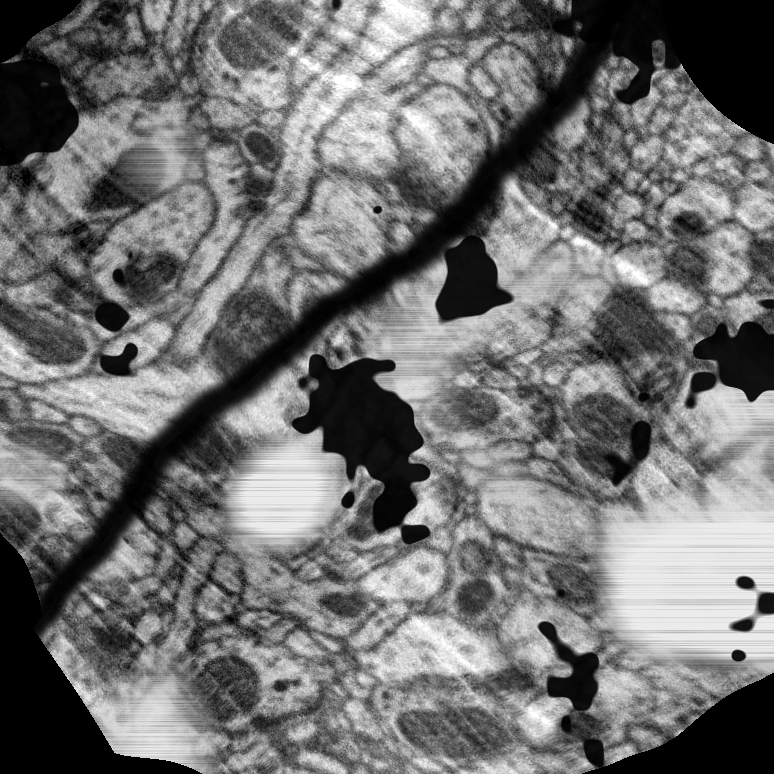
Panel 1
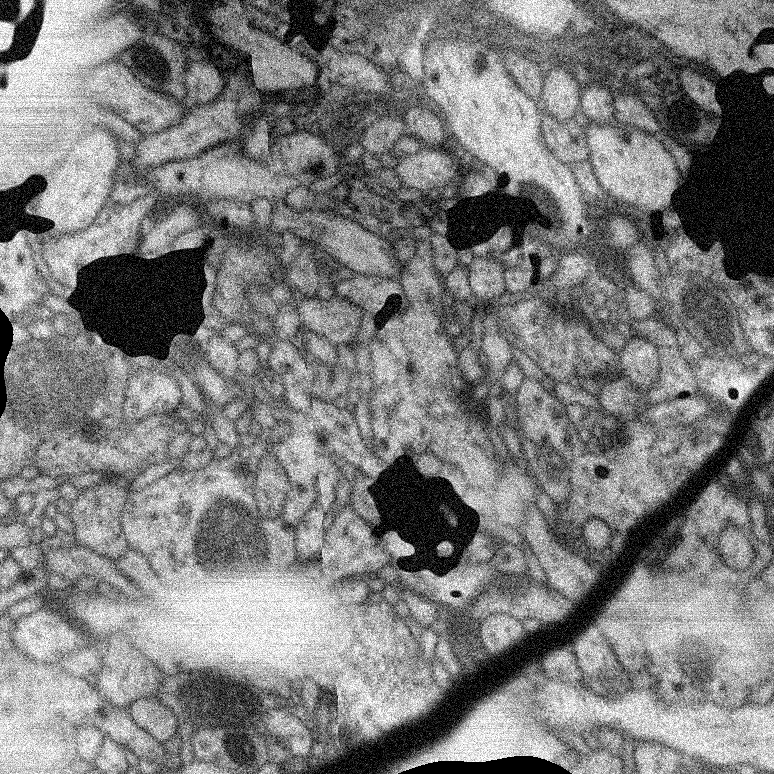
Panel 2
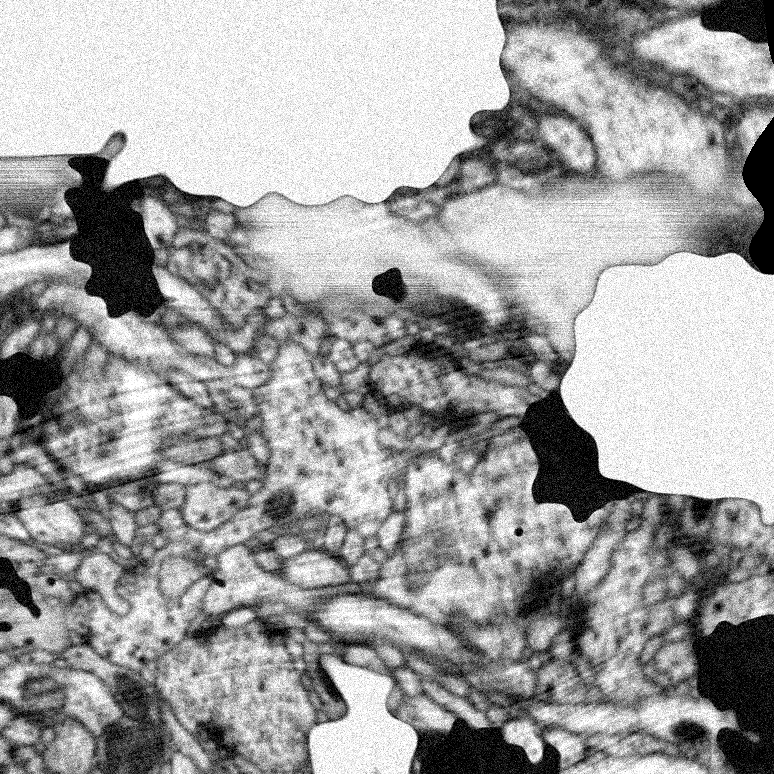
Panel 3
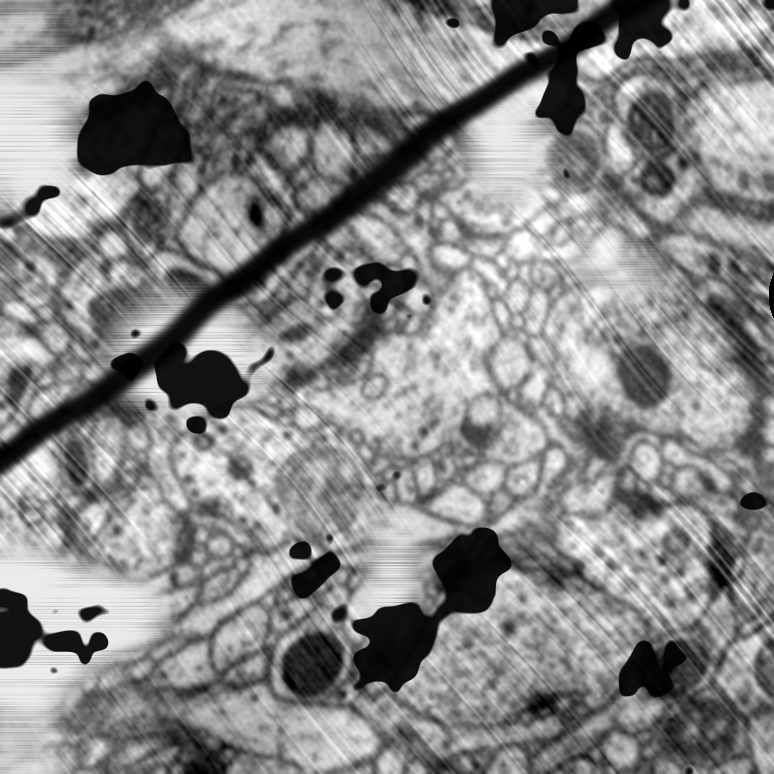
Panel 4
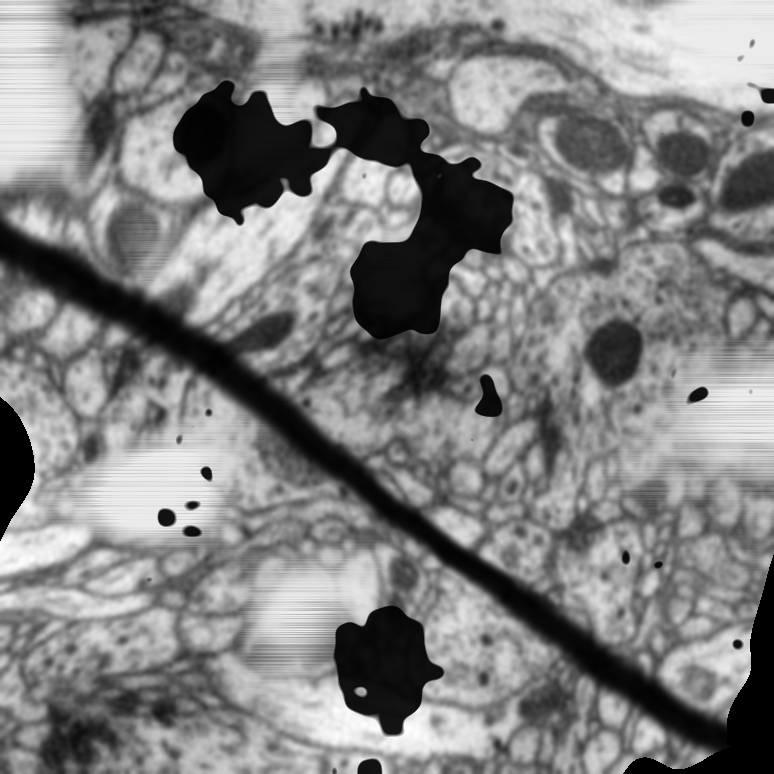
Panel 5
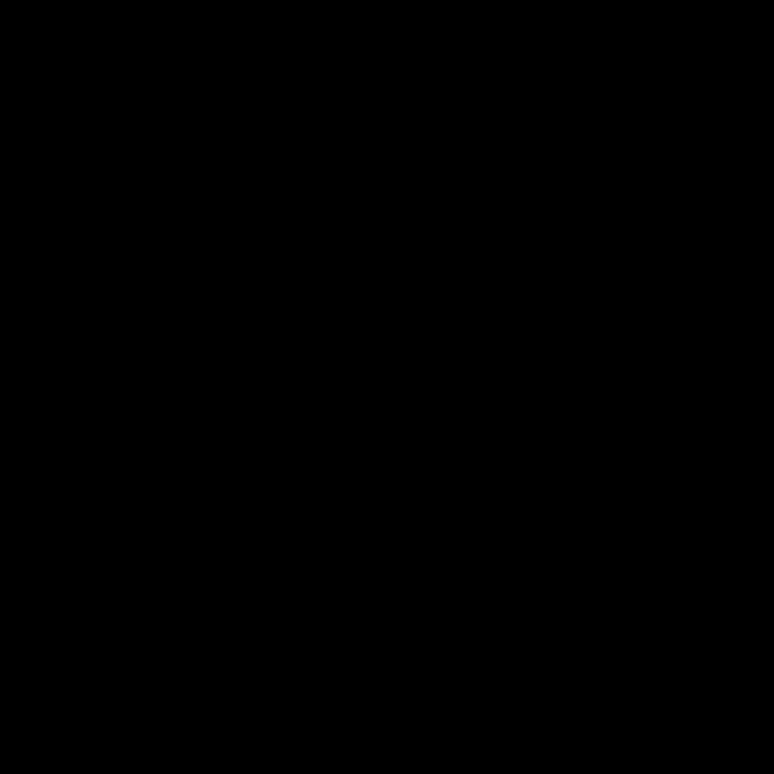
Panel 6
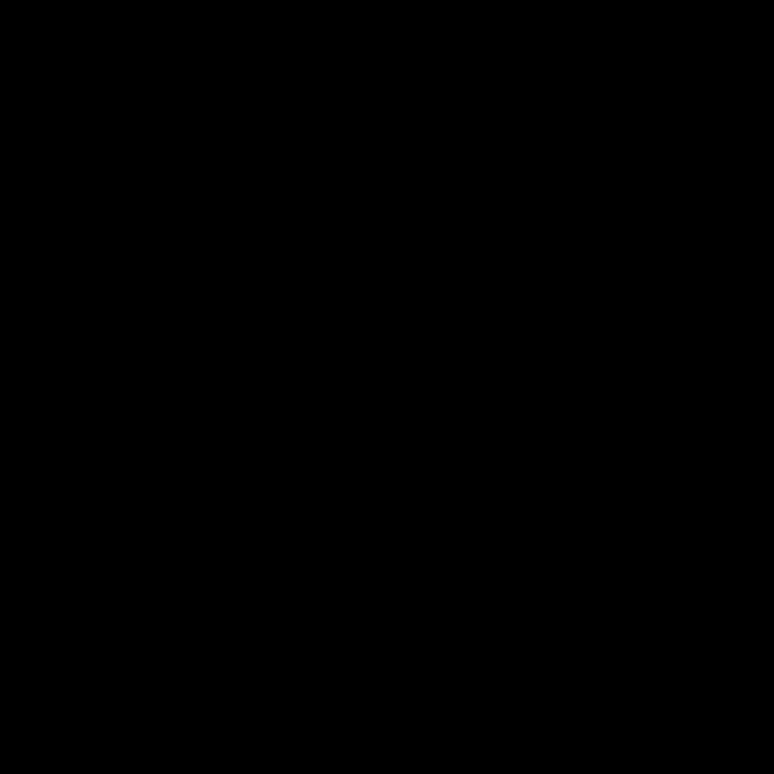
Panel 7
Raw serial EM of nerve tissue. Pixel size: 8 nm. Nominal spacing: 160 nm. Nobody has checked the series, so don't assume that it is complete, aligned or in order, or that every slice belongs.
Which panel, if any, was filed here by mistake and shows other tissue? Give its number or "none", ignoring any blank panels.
1

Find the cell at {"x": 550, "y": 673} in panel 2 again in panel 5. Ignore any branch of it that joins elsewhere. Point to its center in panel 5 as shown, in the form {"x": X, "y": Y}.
{"x": 208, "y": 635}

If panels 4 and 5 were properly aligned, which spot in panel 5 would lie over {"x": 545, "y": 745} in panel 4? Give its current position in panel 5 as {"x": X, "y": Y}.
{"x": 551, "y": 709}

